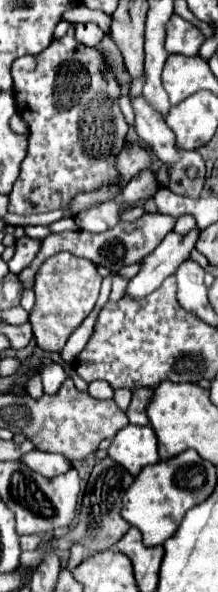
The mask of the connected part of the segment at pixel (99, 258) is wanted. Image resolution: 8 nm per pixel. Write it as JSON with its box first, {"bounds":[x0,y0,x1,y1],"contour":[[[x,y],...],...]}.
{"bounds":[19,213,175,287],"contour":[[[145,213],[143,217],[139,217],[133,223],[119,221],[113,229],[109,229],[105,233],[89,233],[89,231],[63,231],[63,233],[53,233],[47,239],[41,241],[41,249],[39,249],[37,257],[33,259],[33,263],[29,267],[23,269],[23,273],[19,275],[19,279],[23,281],[25,287],[31,287],[33,285],[33,277],[35,277],[39,265],[47,257],[51,257],[51,255],[55,255],[59,251],[69,251],[75,257],[85,257],[91,263],[105,265],[109,271],[119,271],[121,265],[139,263],[145,255],[149,255],[161,243],[161,239],[165,237],[165,233],[173,231],[173,225],[175,225],[175,217],[171,217],[171,215],[165,215],[165,213]]]}

